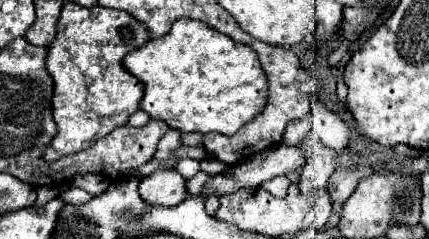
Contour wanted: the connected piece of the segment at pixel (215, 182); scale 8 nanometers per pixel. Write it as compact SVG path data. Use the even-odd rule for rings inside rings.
M276 144L264 152L258 152L250 160L234 164L230 178L226 178L222 174L214 176L206 184L202 194L222 196L222 194L232 194L240 188L256 188L274 176L294 172L296 168L304 168L306 162L308 162L308 158L304 154L304 146Z

